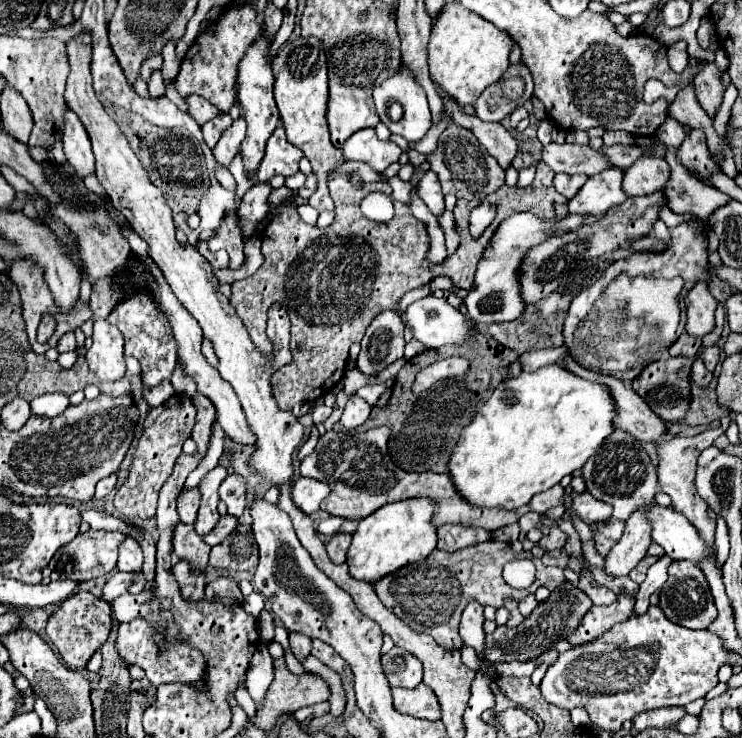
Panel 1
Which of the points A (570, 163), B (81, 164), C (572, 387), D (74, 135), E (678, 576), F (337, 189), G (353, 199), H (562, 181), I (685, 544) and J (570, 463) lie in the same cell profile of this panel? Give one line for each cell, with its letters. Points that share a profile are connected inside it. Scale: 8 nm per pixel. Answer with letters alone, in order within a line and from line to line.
A
B D
C J
E
F G
H
I

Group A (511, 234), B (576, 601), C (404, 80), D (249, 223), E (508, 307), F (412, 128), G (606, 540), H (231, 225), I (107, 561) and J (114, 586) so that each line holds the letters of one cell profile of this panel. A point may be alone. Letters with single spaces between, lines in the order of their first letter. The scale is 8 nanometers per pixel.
A E
B
C F
D
G
H
I
J

